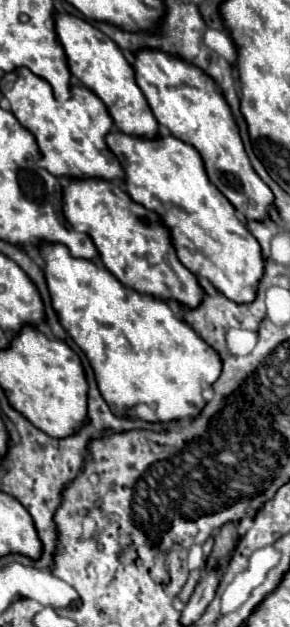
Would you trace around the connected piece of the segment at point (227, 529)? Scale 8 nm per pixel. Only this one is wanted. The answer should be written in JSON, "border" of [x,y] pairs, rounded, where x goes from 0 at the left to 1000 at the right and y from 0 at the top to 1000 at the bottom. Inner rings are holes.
{"border":[[[783,833],[769,842],[762,842],[762,848],[755,848],[755,855],[741,858],[741,871],[734,871],[734,890],[748,890],[748,893],[790,893],[783,887],[790,887],[790,880],[803,877],[803,871],[810,871],[810,858],[817,858],[817,833]]]}

